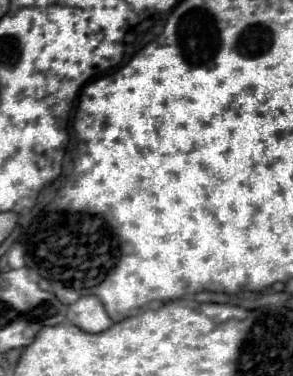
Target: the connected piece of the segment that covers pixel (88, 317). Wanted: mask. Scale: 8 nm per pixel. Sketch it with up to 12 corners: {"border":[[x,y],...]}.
{"border":[[95,296],[69,304],[67,322],[85,332],[113,324]]}

